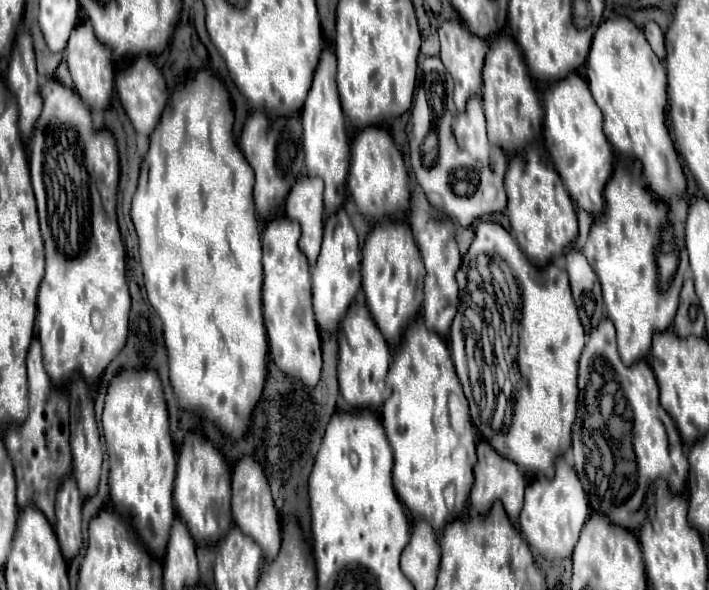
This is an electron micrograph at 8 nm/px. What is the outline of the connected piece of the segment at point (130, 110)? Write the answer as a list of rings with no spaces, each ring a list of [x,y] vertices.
[[[138,57],[118,73],[116,89],[118,89],[120,101],[126,109],[126,115],[130,117],[136,133],[148,137],[154,131],[154,127],[160,119],[160,113],[162,113],[162,109],[166,107],[166,101],[168,101],[168,87],[166,87],[162,73],[154,67],[154,63],[148,57]]]

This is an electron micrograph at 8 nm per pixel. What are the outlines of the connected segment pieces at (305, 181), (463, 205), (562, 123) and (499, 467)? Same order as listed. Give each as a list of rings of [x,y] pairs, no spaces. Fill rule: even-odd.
[[[302,177],[290,189],[286,197],[286,217],[300,225],[300,251],[308,257],[310,267],[316,263],[320,253],[320,241],[324,231],[324,217],[320,217],[320,181],[316,177]]]
[[[472,97],[472,101],[468,101],[468,109],[464,113],[452,113],[454,117],[446,117],[446,113],[442,115],[442,119],[436,125],[436,133],[438,133],[438,161],[434,167],[424,167],[420,161],[420,143],[424,141],[424,137],[428,135],[430,127],[432,127],[432,111],[430,109],[412,109],[412,117],[408,123],[408,143],[412,149],[412,169],[416,173],[418,183],[422,185],[430,205],[434,205],[436,209],[444,211],[458,227],[470,227],[474,223],[474,219],[484,217],[484,215],[492,215],[492,213],[502,213],[506,209],[506,191],[504,191],[504,175],[506,175],[506,157],[504,153],[500,153],[500,149],[496,149],[494,145],[488,145],[488,137],[486,137],[486,119],[484,119],[484,109],[482,109],[482,99],[480,97]],[[460,169],[472,169],[478,177],[478,185],[474,189],[474,193],[470,195],[456,195],[452,189],[452,177],[454,173]]]
[[[572,73],[572,77],[564,77],[564,81],[556,81],[550,89],[546,89],[546,93],[544,93],[544,139],[546,139],[546,149],[552,157],[552,163],[554,163],[556,171],[560,173],[570,197],[586,213],[600,217],[604,213],[604,207],[606,207],[604,205],[606,203],[604,201],[604,187],[614,171],[614,167],[612,167],[614,153],[612,153],[612,147],[602,131],[600,107],[592,99],[588,83],[578,73]]]
[[[480,441],[478,443],[478,465],[476,465],[474,477],[476,477],[476,481],[474,481],[474,487],[470,493],[470,507],[478,515],[486,515],[492,509],[492,505],[496,501],[500,501],[504,505],[504,511],[510,517],[510,521],[516,523],[518,513],[520,513],[522,503],[524,503],[524,489],[526,489],[526,477],[518,469],[518,465],[500,457],[486,441]]]

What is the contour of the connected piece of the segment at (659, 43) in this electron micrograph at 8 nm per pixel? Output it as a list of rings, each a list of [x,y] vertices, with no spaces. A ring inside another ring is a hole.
[[[650,21],[650,23],[644,25],[644,35],[646,35],[646,41],[650,43],[652,51],[656,53],[656,57],[664,59],[666,49],[664,49],[664,33],[662,33],[662,29],[654,21]]]

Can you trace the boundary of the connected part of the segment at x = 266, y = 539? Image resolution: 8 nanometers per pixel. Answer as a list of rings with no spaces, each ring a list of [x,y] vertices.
[[[242,457],[234,465],[234,471],[232,471],[232,517],[234,517],[234,523],[238,525],[238,529],[244,535],[252,537],[260,545],[266,561],[270,561],[278,555],[282,523],[280,523],[278,511],[274,509],[268,479],[254,457]]]

